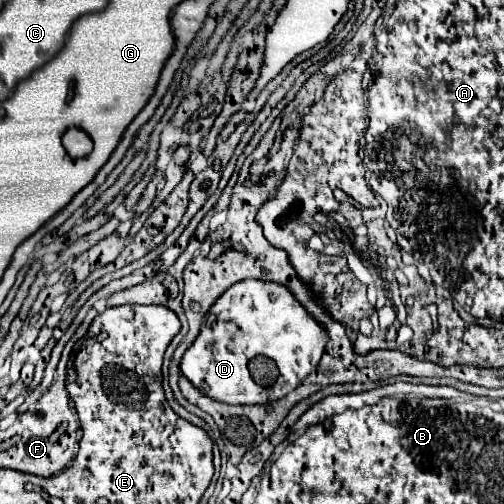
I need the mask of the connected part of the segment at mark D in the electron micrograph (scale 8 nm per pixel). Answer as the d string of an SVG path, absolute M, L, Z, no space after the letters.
M243 279L235 283L231 289L227 289L213 303L211 313L215 315L215 323L207 329L201 329L193 345L185 351L181 359L181 373L197 389L201 389L203 395L221 403L255 405L255 403L271 403L285 397L303 381L307 373L311 373L317 367L329 339L327 331L323 331L323 327L315 323L315 317L307 315L307 309L281 283Z

